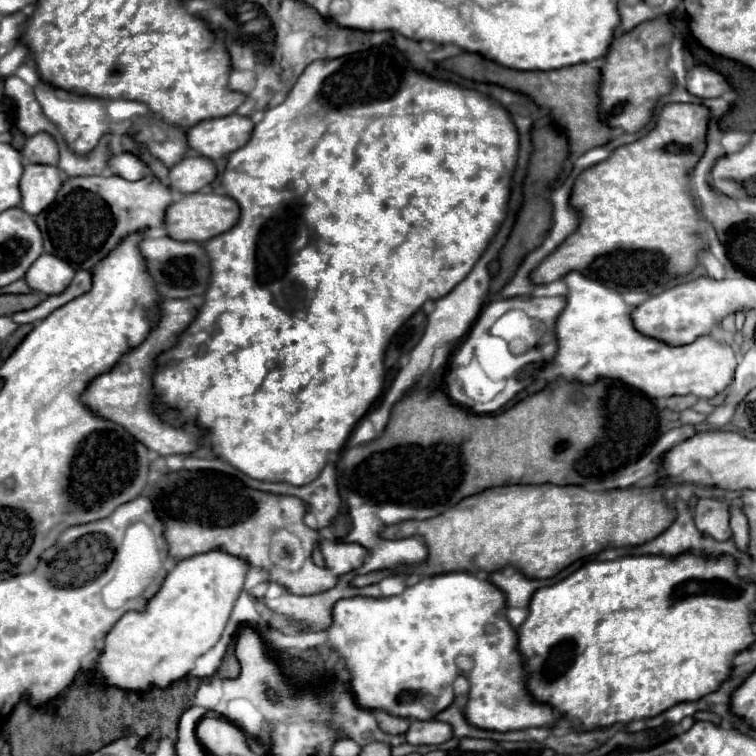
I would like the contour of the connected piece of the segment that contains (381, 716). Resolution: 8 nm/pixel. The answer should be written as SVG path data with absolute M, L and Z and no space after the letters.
M376 711L376 719L382 727L382 731L390 733L390 735L400 735L400 733L406 733L408 731L408 725L410 725L410 719L402 719L402 717L394 717L386 711Z

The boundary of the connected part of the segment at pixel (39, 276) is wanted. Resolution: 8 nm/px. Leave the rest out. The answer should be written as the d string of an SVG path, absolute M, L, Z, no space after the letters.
M42 253L30 265L30 271L26 271L26 281L34 291L40 291L44 295L56 295L70 285L74 273L76 271L64 259Z

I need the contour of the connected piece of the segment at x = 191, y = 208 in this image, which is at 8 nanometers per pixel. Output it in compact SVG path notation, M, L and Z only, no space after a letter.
M190 193L182 199L174 201L166 211L166 229L172 239L178 241L196 241L206 243L208 239L226 233L230 227L238 223L240 207L234 199L220 193Z

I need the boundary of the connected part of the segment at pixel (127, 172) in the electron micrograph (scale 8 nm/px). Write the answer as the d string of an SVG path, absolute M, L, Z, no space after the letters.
M122 151L114 157L110 157L110 167L112 167L114 175L118 175L122 179L130 179L130 181L138 181L148 175L146 163L138 155L128 153L128 151Z

